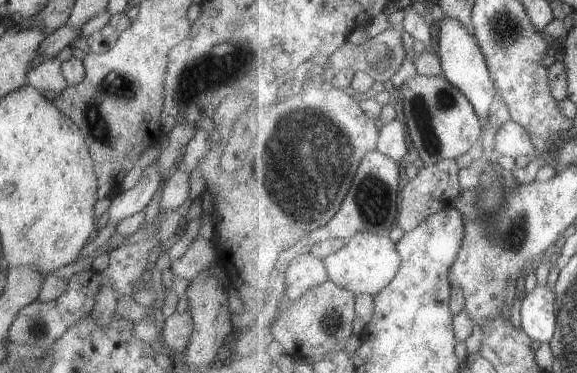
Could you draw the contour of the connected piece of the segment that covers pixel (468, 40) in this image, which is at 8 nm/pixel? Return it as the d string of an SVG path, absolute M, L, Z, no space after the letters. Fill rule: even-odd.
M446 16L440 28L440 48L444 75L466 93L476 106L481 118L488 120L490 116L493 116L491 106L495 102L498 88L492 78L492 70L478 37L462 20Z

